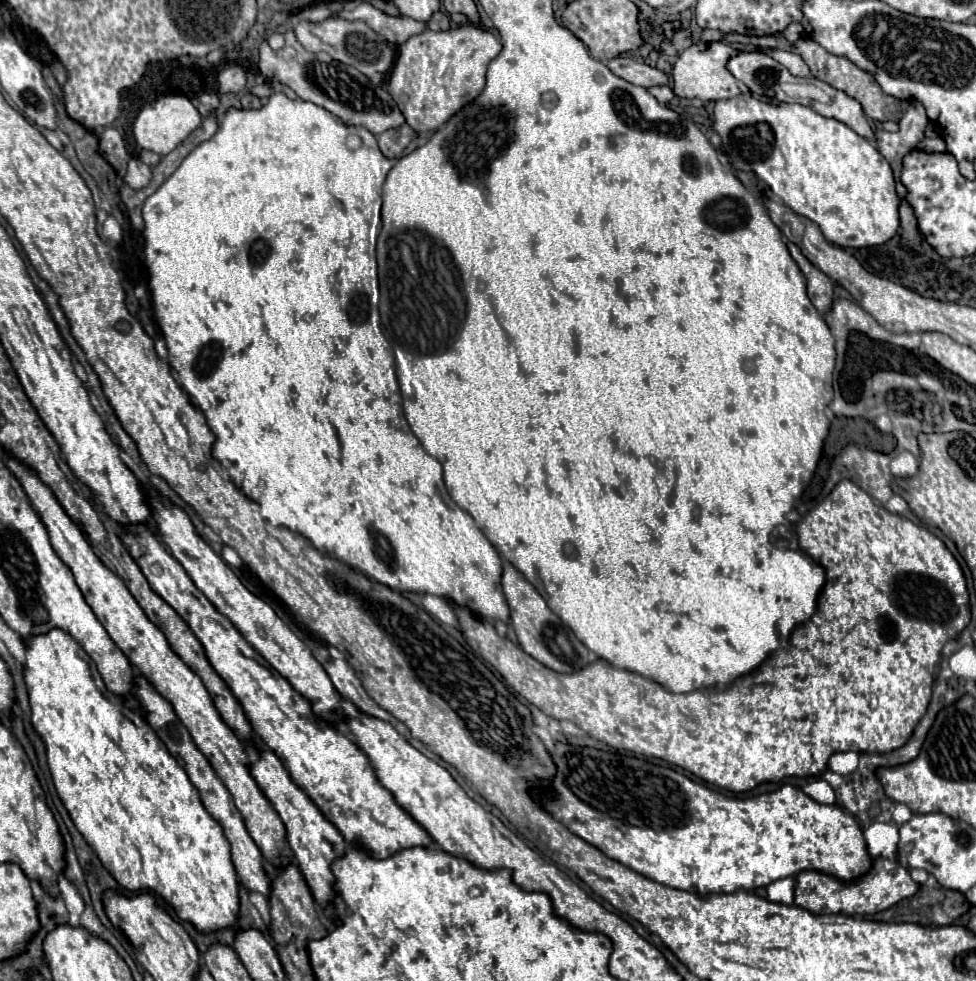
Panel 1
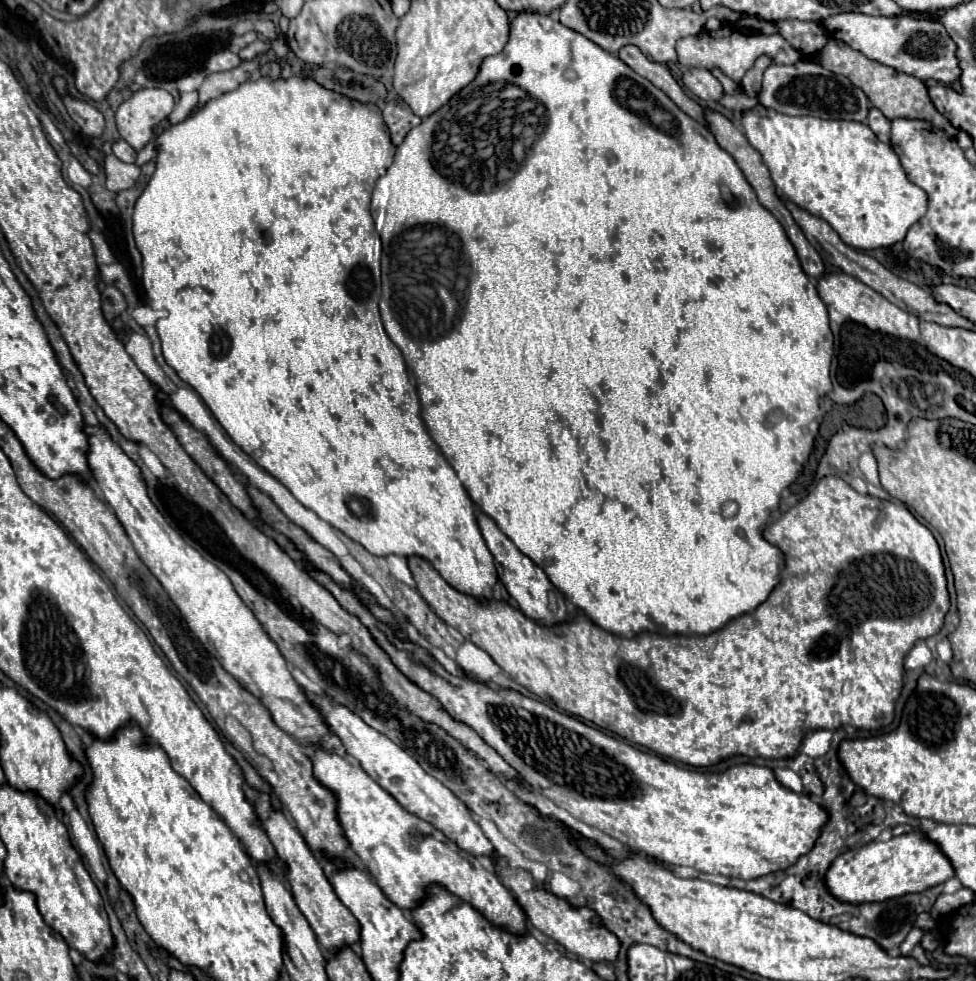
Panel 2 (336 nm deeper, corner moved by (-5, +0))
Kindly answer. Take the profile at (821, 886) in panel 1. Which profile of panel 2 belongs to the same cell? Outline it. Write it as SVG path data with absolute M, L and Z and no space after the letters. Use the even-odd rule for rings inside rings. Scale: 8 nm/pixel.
M907 833L891 837L889 841L871 841L859 849L851 849L839 855L825 873L825 885L829 893L851 905L887 901L907 893L921 893L929 887L945 883L955 875L947 857L939 847L927 841L921 833Z

